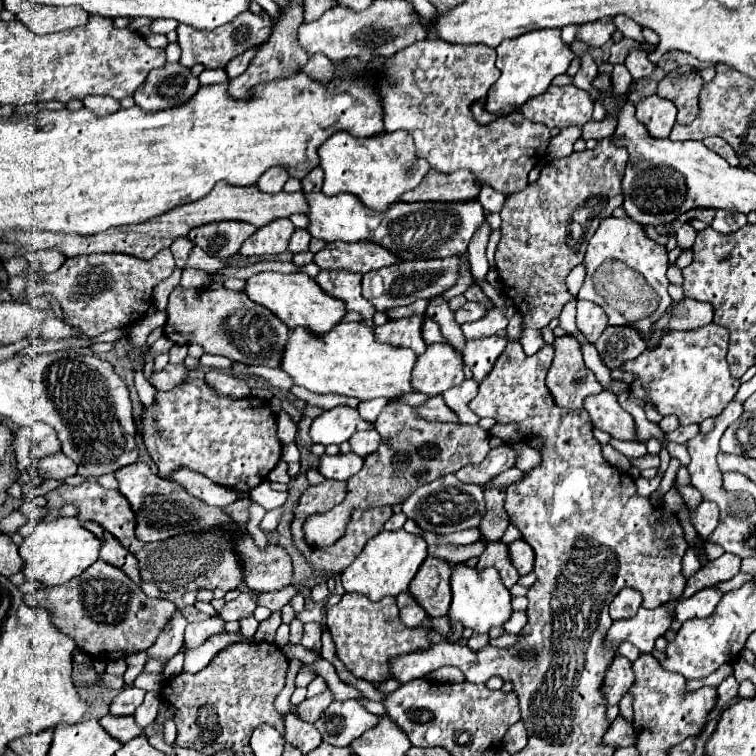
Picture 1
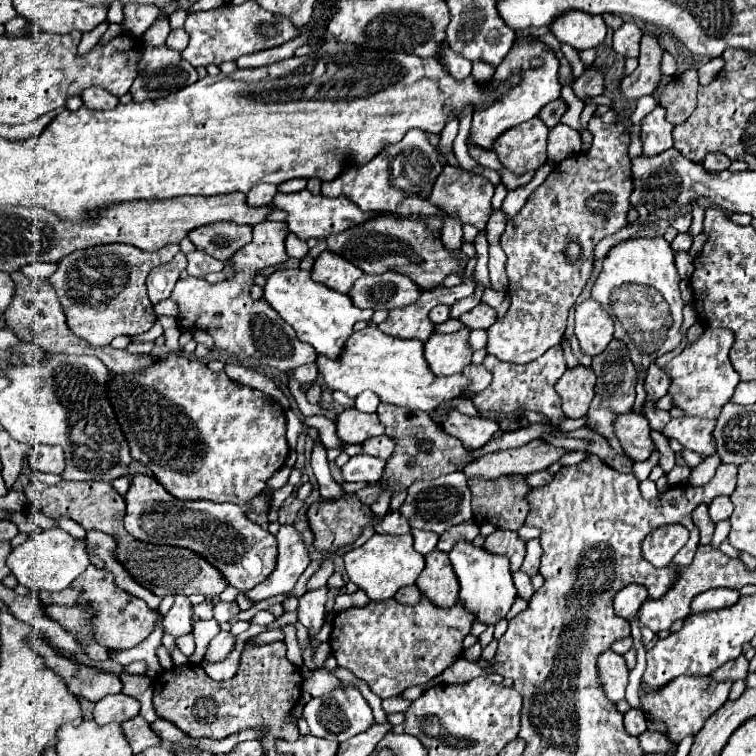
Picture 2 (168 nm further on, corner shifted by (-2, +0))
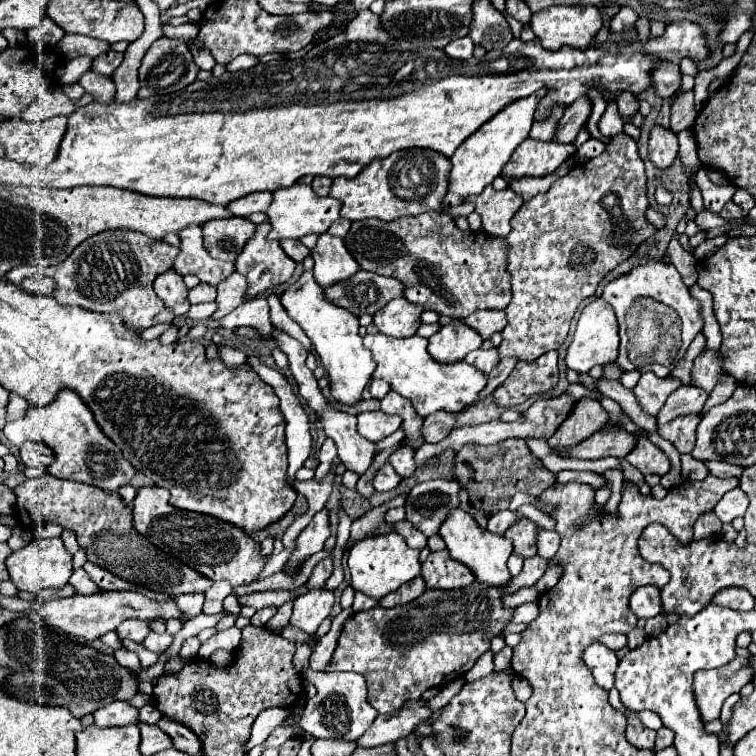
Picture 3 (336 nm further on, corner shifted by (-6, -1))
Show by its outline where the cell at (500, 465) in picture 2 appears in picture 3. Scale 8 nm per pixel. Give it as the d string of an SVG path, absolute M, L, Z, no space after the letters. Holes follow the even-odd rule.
M607 431L595 433L581 441L581 445L573 445L567 457L577 459L603 459L603 457L625 457L635 447L635 437L627 431Z

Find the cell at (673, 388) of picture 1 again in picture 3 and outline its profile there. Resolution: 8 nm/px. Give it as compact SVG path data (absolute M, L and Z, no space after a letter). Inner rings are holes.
M705 349L693 363L691 385L705 389L705 393L711 393L723 375L727 375L727 373L723 369L721 351L719 349Z

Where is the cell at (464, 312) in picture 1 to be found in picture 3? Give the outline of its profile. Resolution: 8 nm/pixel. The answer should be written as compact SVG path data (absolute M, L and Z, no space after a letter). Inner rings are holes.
M501 309L477 311L477 313L471 313L469 317L465 317L463 323L473 327L483 339L487 339L487 337L491 337L497 331L501 331L507 325L507 315Z

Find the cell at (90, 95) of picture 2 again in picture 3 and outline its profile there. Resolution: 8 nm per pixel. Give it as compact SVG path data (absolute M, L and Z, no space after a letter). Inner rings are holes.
M87 71L81 79L79 85L85 89L85 93L93 95L97 103L109 103L115 99L115 83L107 75L99 75L95 71Z

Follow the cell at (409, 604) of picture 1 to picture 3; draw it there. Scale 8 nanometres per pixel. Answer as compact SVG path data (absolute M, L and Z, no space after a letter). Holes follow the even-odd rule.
M417 577L417 579L409 581L409 583L405 583L401 589L397 589L397 591L389 593L387 597L379 599L379 606L383 608L392 608L397 607L397 605L405 605L405 603L417 599L419 595L423 595L425 589L427 589L427 587L425 587L425 581L423 581L421 577Z

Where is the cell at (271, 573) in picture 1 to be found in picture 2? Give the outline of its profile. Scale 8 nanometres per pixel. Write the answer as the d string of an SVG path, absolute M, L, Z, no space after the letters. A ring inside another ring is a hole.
M137 474L125 494L127 514L125 530L149 544L167 544L177 548L189 548L213 564L229 586L249 592L257 586L269 572L273 572L277 562L277 542L267 530L251 522L247 514L237 504L209 504L205 500L179 502L169 496L165 488L151 476Z

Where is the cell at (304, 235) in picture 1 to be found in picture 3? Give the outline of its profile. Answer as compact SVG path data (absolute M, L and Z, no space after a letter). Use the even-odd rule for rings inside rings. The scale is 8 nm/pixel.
M293 239L281 241L281 247L283 247L283 251L285 251L293 261L297 261L297 263L301 263L301 261L311 253L301 241L293 241Z

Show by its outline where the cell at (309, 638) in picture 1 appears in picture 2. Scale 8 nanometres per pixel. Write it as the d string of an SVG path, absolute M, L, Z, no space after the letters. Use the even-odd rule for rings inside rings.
M321 586L321 588L315 588L315 590L307 590L299 598L297 622L303 624L311 634L315 634L325 622L327 592L329 592L329 586Z

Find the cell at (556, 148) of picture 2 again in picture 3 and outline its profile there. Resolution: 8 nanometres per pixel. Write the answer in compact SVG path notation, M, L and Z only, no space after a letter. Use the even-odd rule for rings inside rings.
M557 109L557 113L553 113L553 117L549 117L549 121L535 121L529 137L539 139L539 141L553 141L553 133L557 131L557 121L561 119L563 111L565 109Z

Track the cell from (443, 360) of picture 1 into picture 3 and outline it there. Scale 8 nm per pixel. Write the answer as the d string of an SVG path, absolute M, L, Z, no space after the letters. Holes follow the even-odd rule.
M457 321L451 325L443 325L439 333L431 335L427 349L437 363L447 365L447 363L463 361L465 355L473 349L479 349L481 343L483 339L475 329Z

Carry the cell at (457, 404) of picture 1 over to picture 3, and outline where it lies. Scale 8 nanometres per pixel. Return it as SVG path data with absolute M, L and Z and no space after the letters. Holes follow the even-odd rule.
M491 347L491 349L477 349L477 351L471 351L467 357L465 357L465 361L469 363L469 365L473 365L475 369L479 369L481 373L489 373L495 365L497 365L497 361L499 361L499 355L497 355L497 349L495 347Z

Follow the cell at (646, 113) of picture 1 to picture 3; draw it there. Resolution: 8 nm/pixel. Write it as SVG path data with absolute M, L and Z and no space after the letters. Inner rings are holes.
M655 125L649 135L649 159L655 163L655 167L659 169L669 167L675 161L677 151L679 151L677 135L663 125Z

